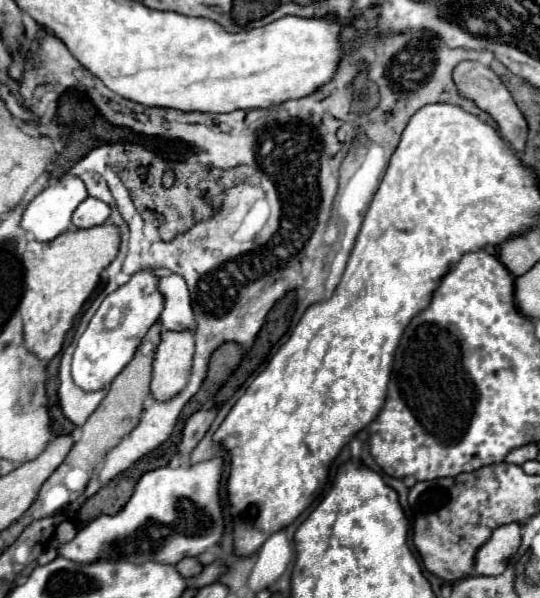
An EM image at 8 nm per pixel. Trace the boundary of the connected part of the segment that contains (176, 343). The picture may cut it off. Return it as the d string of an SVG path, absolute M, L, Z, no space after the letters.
M163 332L161 344L155 352L151 396L157 402L169 402L189 384L189 370L193 366L193 332Z

